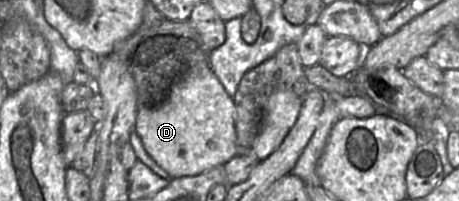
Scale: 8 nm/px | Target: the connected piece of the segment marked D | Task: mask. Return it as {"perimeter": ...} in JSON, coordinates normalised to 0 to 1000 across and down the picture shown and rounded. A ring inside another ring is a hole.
{"perimeter":[[[447,299],[414,313],[353,502],[301,532],[294,652],[320,761],[373,886],[425,876],[519,771],[512,587],[508,488]]]}

